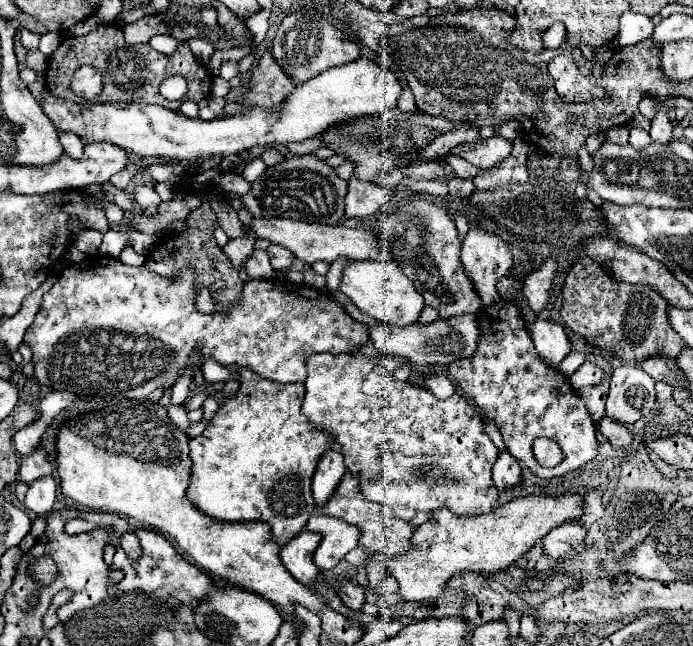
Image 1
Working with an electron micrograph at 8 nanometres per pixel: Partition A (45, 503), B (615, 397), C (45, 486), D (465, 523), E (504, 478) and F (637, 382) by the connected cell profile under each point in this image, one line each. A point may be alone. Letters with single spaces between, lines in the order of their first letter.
A C
B F
D
E

